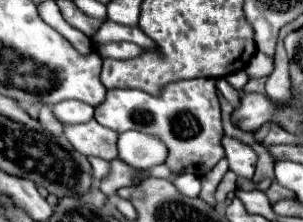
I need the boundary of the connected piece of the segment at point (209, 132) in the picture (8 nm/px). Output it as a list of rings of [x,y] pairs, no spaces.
[[[212,78],[170,82],[160,96],[150,96],[142,90],[130,88],[108,90],[102,106],[96,108],[94,118],[98,124],[116,132],[140,130],[158,136],[170,150],[168,166],[176,176],[186,172],[200,176],[224,158],[224,148],[220,144],[224,132],[220,122],[220,102],[216,94],[216,80]]]

